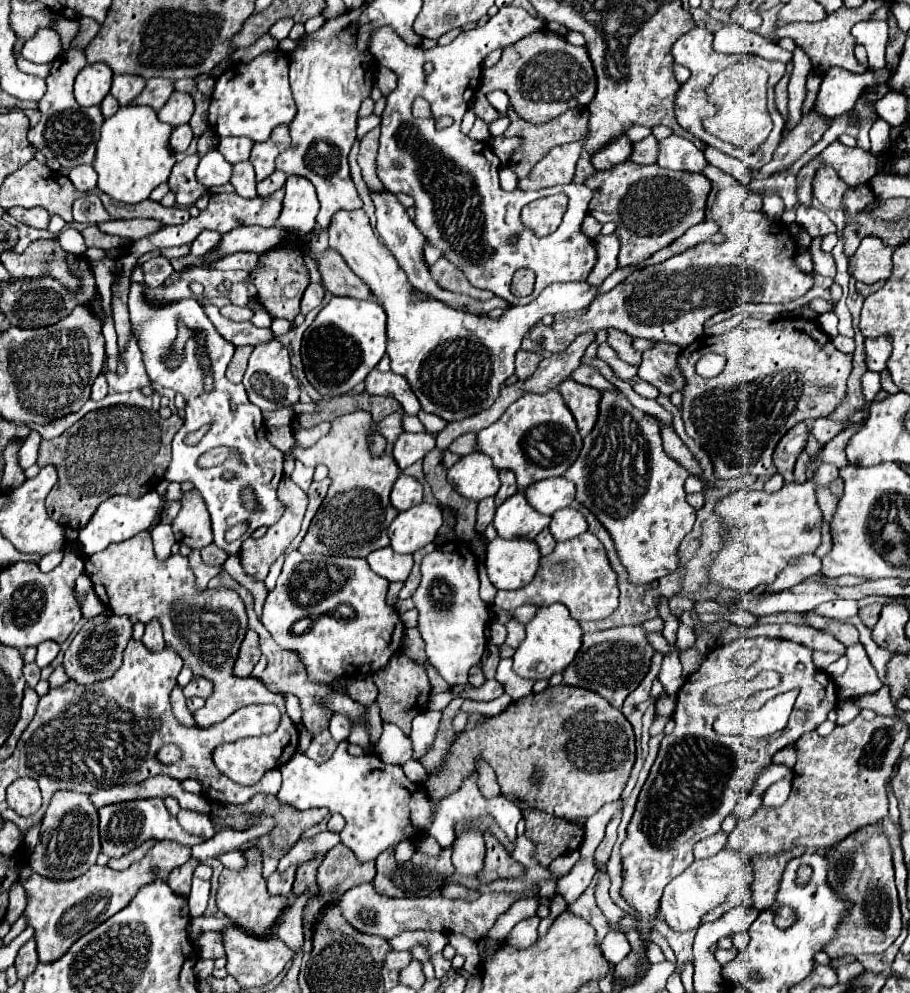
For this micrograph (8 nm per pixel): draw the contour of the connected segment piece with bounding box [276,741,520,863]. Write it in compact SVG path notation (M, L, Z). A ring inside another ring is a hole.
M340 741L334 755L324 763L310 761L304 753L296 753L286 765L280 767L282 787L276 797L280 803L294 805L296 809L328 807L328 811L340 813L346 819L346 827L340 833L342 843L354 851L358 861L374 861L378 853L422 835L434 837L442 847L452 847L456 833L470 827L474 817L480 815L490 815L516 845L516 823L520 819L520 809L502 795L486 799L478 789L476 771L462 781L458 791L434 801L420 783L412 783L404 775L402 765L384 763L374 753L354 757L348 753L348 745L348 741Z

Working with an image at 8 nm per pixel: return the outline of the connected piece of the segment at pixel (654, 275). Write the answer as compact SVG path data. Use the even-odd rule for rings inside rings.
M706 167L704 175L718 185L718 195L712 205L712 219L718 223L720 233L724 235L722 243L698 243L696 247L686 249L680 255L674 255L658 265L644 267L642 271L632 273L626 281L616 285L612 291L598 295L588 311L582 317L576 319L560 319L554 321L552 325L532 325L528 329L528 337L548 349L550 353L564 351L580 333L588 331L600 331L608 327L616 327L632 337L644 337L644 339L658 339L666 343L676 343L680 347L688 347L692 341L696 341L702 335L704 323L714 317L720 311L732 309L742 303L789 303L802 297L810 287L812 287L812 275L802 273L794 265L794 255L796 255L796 241L788 233L784 223L776 223L770 217L764 217L764 213L752 213L744 209L744 201L750 193L748 187L744 187L736 177L724 173L718 167Z

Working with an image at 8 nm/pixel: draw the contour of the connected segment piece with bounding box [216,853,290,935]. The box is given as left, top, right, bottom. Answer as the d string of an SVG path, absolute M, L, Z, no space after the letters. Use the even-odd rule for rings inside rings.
M260 853L258 857L248 857L248 865L242 871L232 871L224 869L220 875L220 889L216 895L216 905L224 915L234 919L238 925L248 929L252 935L264 935L264 931L276 921L274 915L280 915L282 909L290 897L272 897L266 891L266 879L262 877L262 859Z

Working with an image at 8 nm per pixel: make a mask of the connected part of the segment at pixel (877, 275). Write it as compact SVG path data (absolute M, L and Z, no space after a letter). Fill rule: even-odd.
M864 237L858 251L848 259L850 275L862 283L886 281L892 273L892 251L894 247L886 245L880 237Z

